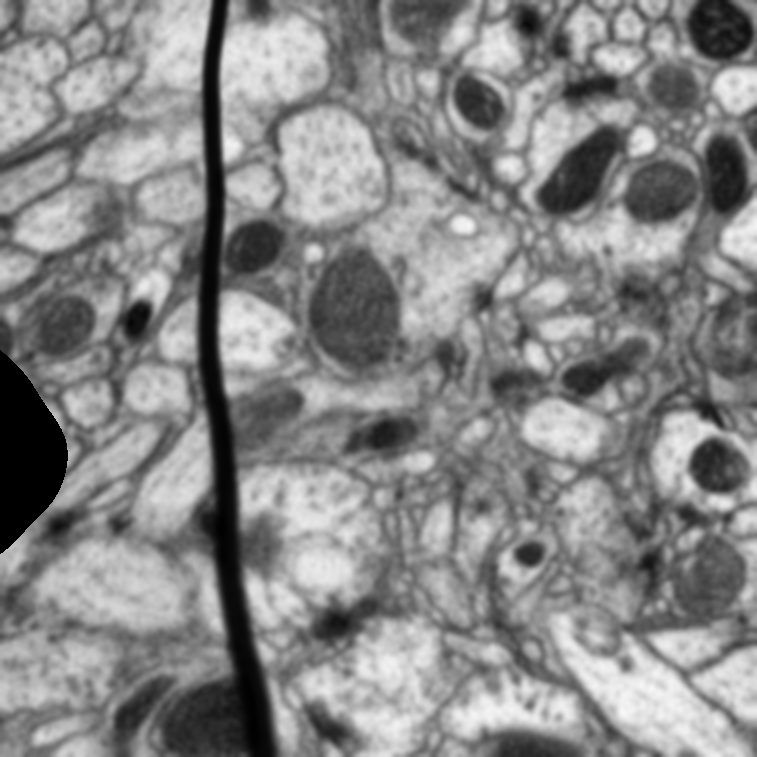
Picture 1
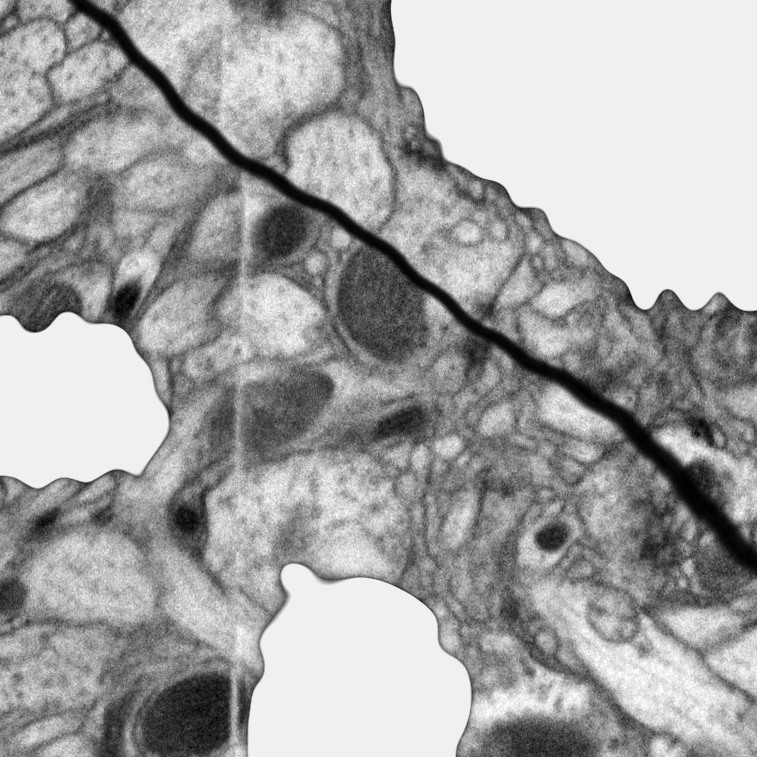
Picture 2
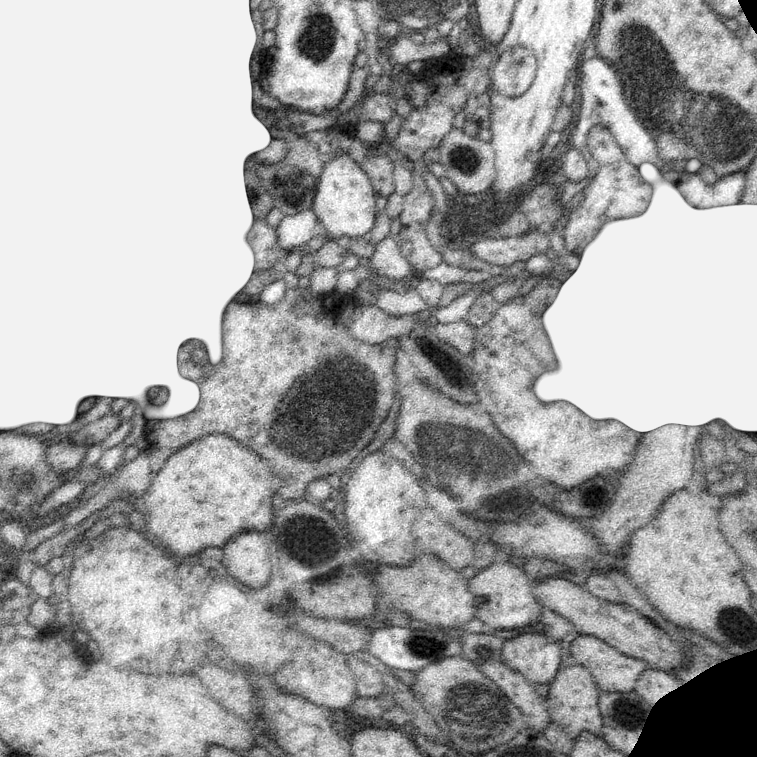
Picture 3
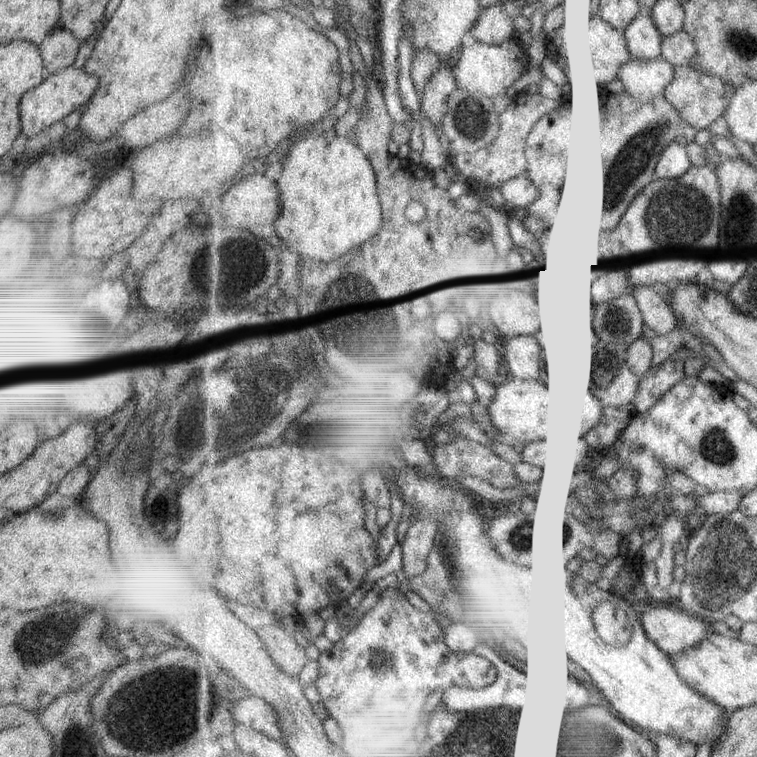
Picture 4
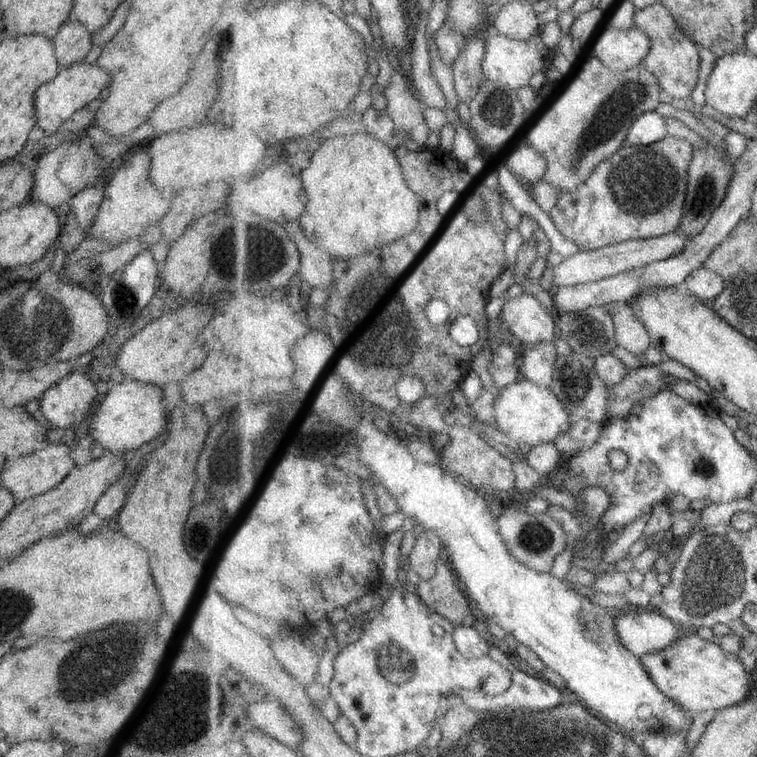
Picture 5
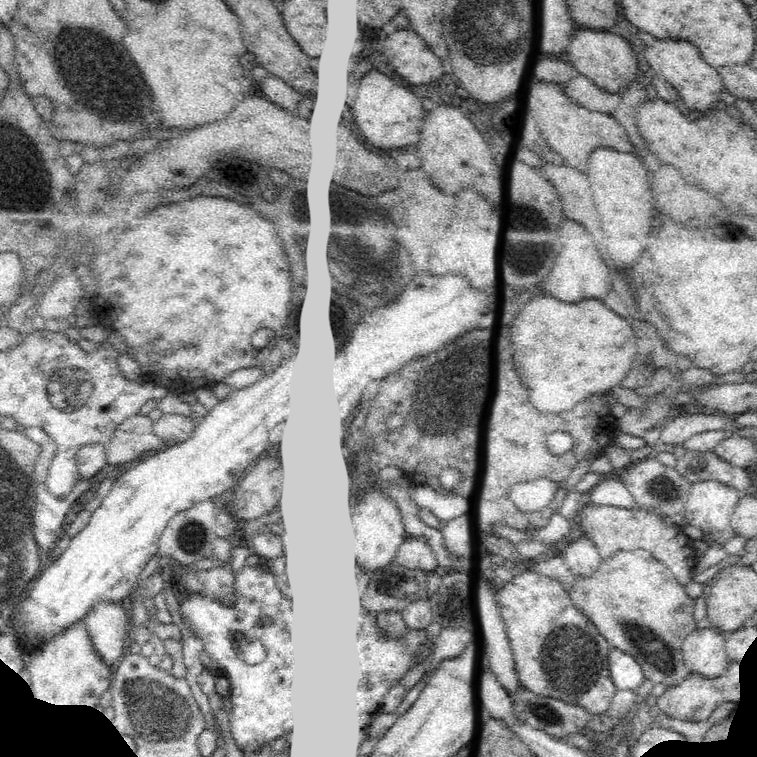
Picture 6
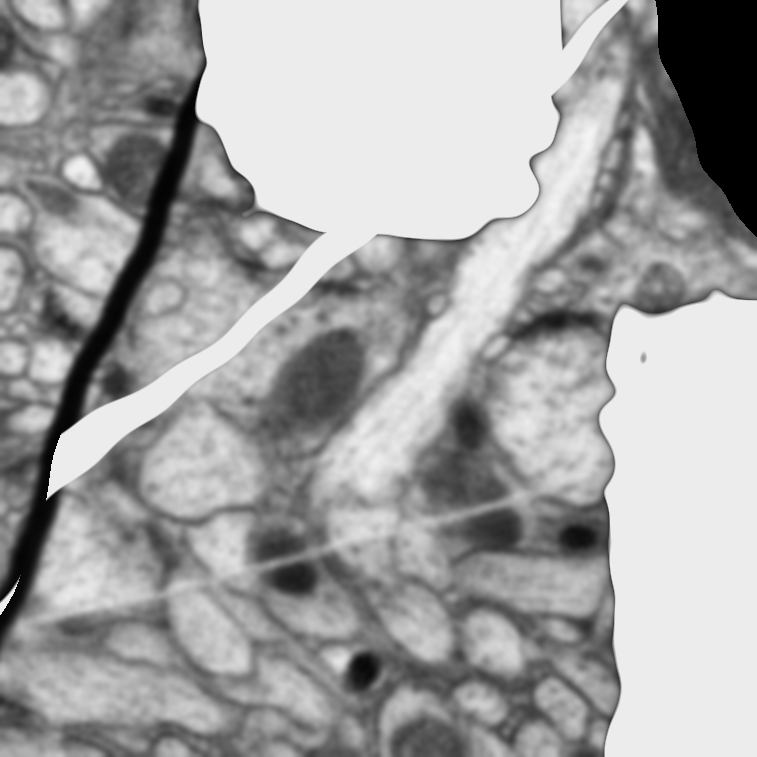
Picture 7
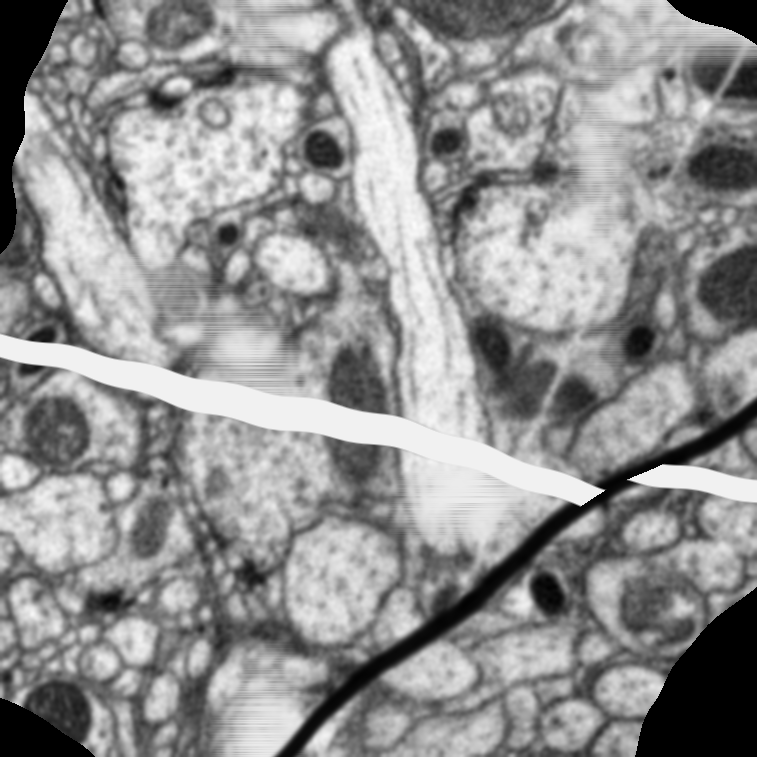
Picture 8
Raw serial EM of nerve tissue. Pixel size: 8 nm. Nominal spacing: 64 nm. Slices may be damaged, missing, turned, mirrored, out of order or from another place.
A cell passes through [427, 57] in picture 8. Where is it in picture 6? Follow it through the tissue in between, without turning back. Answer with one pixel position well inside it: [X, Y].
[48, 515]

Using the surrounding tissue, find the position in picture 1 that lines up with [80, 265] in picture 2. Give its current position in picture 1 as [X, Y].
[91, 279]

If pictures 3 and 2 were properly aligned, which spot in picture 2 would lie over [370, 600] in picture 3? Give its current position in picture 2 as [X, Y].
[194, 261]

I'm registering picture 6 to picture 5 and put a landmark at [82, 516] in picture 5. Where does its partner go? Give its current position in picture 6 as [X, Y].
[260, 63]

